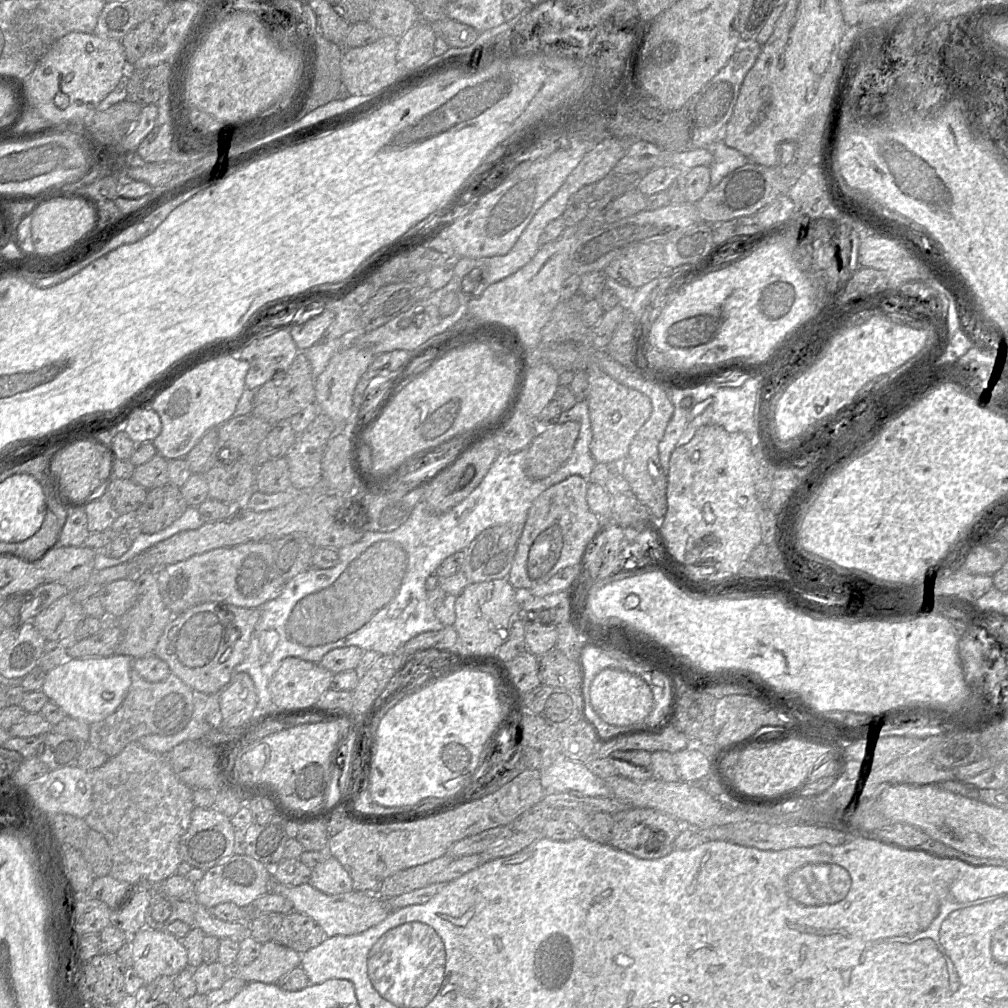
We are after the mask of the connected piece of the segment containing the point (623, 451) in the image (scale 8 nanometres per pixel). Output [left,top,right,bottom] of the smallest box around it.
[585,364,651,463]

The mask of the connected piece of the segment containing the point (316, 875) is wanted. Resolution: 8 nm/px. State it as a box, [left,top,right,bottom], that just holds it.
[309,855,353,894]

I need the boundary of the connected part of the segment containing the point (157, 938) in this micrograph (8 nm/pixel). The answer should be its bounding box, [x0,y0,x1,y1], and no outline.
[129,928,188,984]

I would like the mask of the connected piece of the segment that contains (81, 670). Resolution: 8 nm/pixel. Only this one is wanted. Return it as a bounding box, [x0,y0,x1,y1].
[42,654,134,724]

